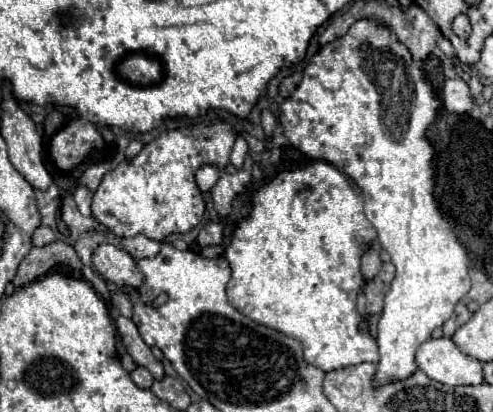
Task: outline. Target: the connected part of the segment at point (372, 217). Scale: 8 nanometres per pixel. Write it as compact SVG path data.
M369 17L369 19L359 19L355 21L349 31L343 37L337 37L335 41L323 45L307 63L305 71L303 71L303 79L299 83L299 87L295 89L295 93L291 97L287 97L281 107L279 107L279 123L283 127L283 135L289 139L289 143L299 149L301 153L305 153L311 159L323 159L327 163L333 163L341 173L345 173L347 177L351 177L359 187L361 187L361 195L365 199L365 217L373 223L373 227L377 229L379 235L379 243L383 245L383 249L391 255L391 263L395 265L397 273L395 279L391 281L391 289L385 295L385 307L383 307L383 315L379 319L379 333L377 333L377 345L379 345L379 365L377 365L377 375L375 375L375 383L389 383L393 379L407 379L415 369L415 351L417 347L427 341L433 333L435 327L441 327L451 315L455 305L461 301L461 297L469 291L471 281L469 281L469 273L467 273L467 263L469 263L469 255L465 251L465 247L461 245L455 225L449 221L447 215L443 215L439 211L439 205L435 201L435 175L433 175L433 155L435 155L435 147L431 145L431 141L427 139L427 129L429 125L435 121L437 117L437 109L441 107L441 101L437 97L437 93L433 91L425 71L417 65L417 61L413 61L407 45L399 43L395 31L391 27L387 27L383 23L383 19L377 17Z

